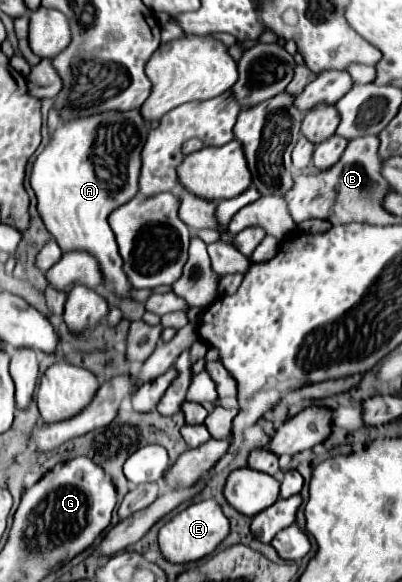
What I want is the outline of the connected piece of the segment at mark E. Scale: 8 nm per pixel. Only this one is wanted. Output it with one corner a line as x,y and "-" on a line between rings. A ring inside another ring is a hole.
207,499
201,503
191,503
159,529
159,549
169,563
191,563
211,555
227,535
229,535
227,517
213,499

